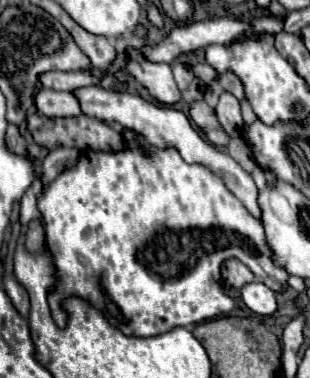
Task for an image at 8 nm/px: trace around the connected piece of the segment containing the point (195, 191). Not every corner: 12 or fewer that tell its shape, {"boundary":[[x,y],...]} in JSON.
{"boundary":[[130,130],[38,200],[60,278],[156,336],[229,315],[228,258],[276,294],[262,224]]}

